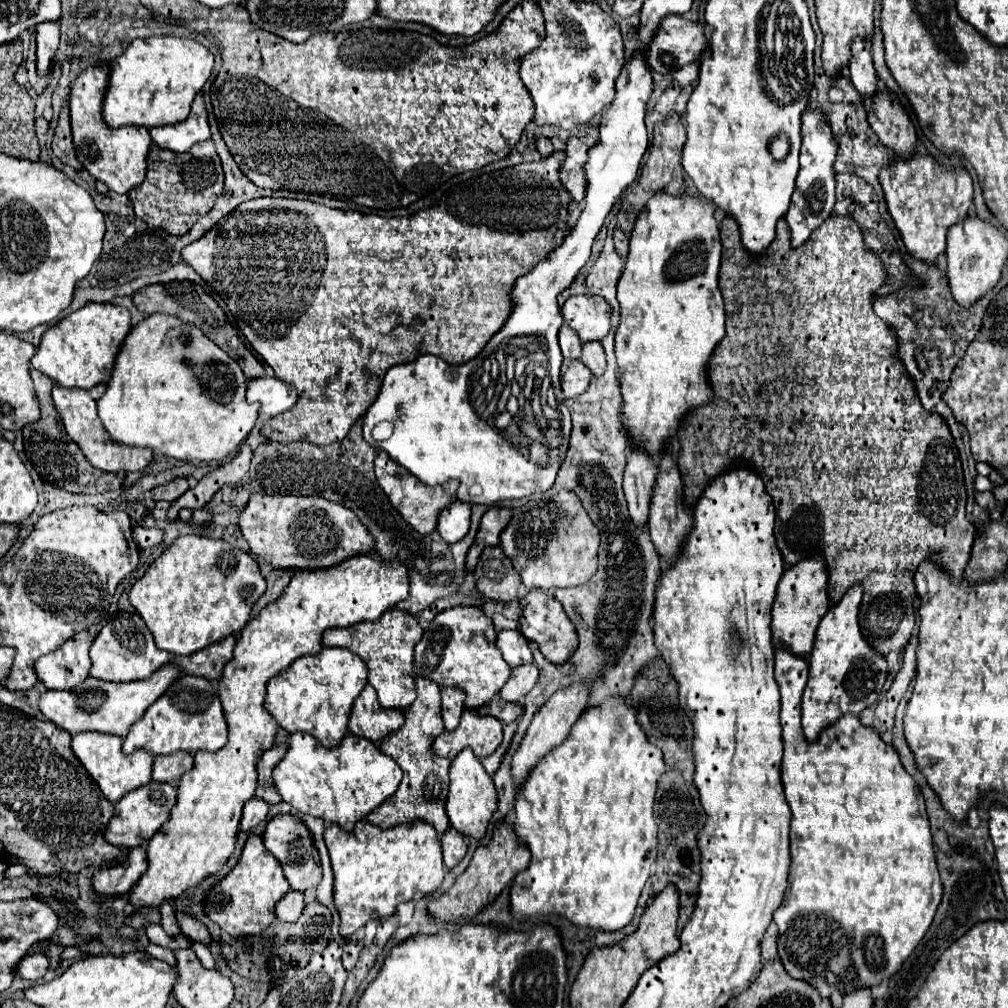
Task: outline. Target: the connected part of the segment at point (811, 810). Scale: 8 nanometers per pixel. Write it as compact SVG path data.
M775 649L775 681L781 691L781 727L783 727L783 743L785 743L785 753L783 753L783 765L781 765L781 781L785 789L785 799L791 809L791 869L789 869L789 883L787 891L783 895L783 901L779 909L773 913L773 921L779 927L779 957L787 969L787 973L795 979L809 981L819 989L823 997L829 997L835 989L841 993L855 991L859 987L871 987L879 985L883 979L895 975L901 969L901 963L911 955L911 951L917 947L917 943L923 939L927 933L933 915L937 911L937 905L941 901L941 881L939 881L939 871L935 863L935 849L933 849L933 839L929 831L929 821L925 813L925 801L921 795L919 785L915 779L903 769L899 761L899 753L895 753L893 745L885 743L879 733L875 733L873 727L863 725L857 715L843 715L829 727L825 727L815 741L809 741L803 735L801 721L799 721L799 703L801 695L807 683L807 671L809 671L809 661L803 657L795 657L787 649Z

